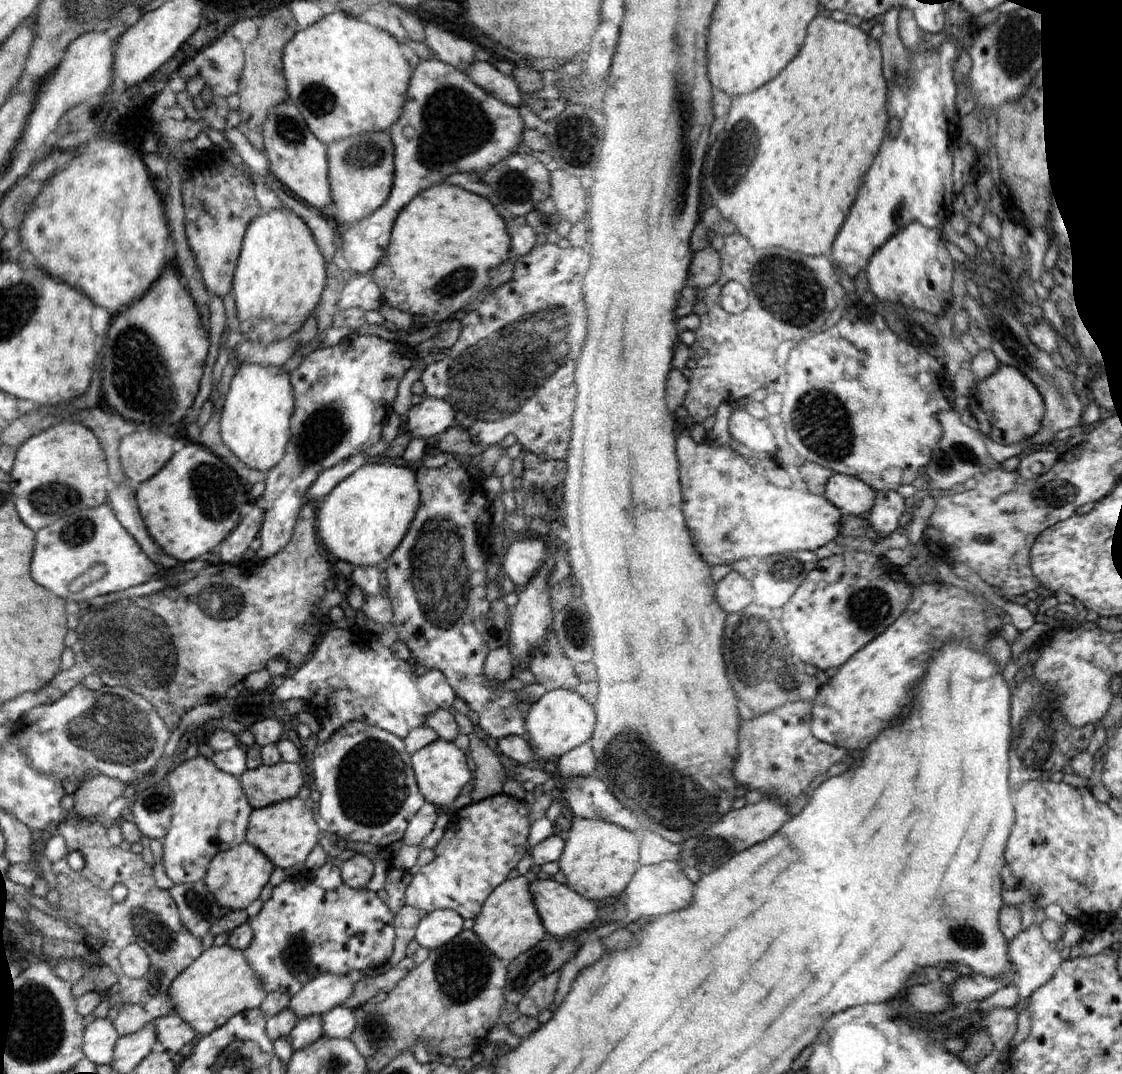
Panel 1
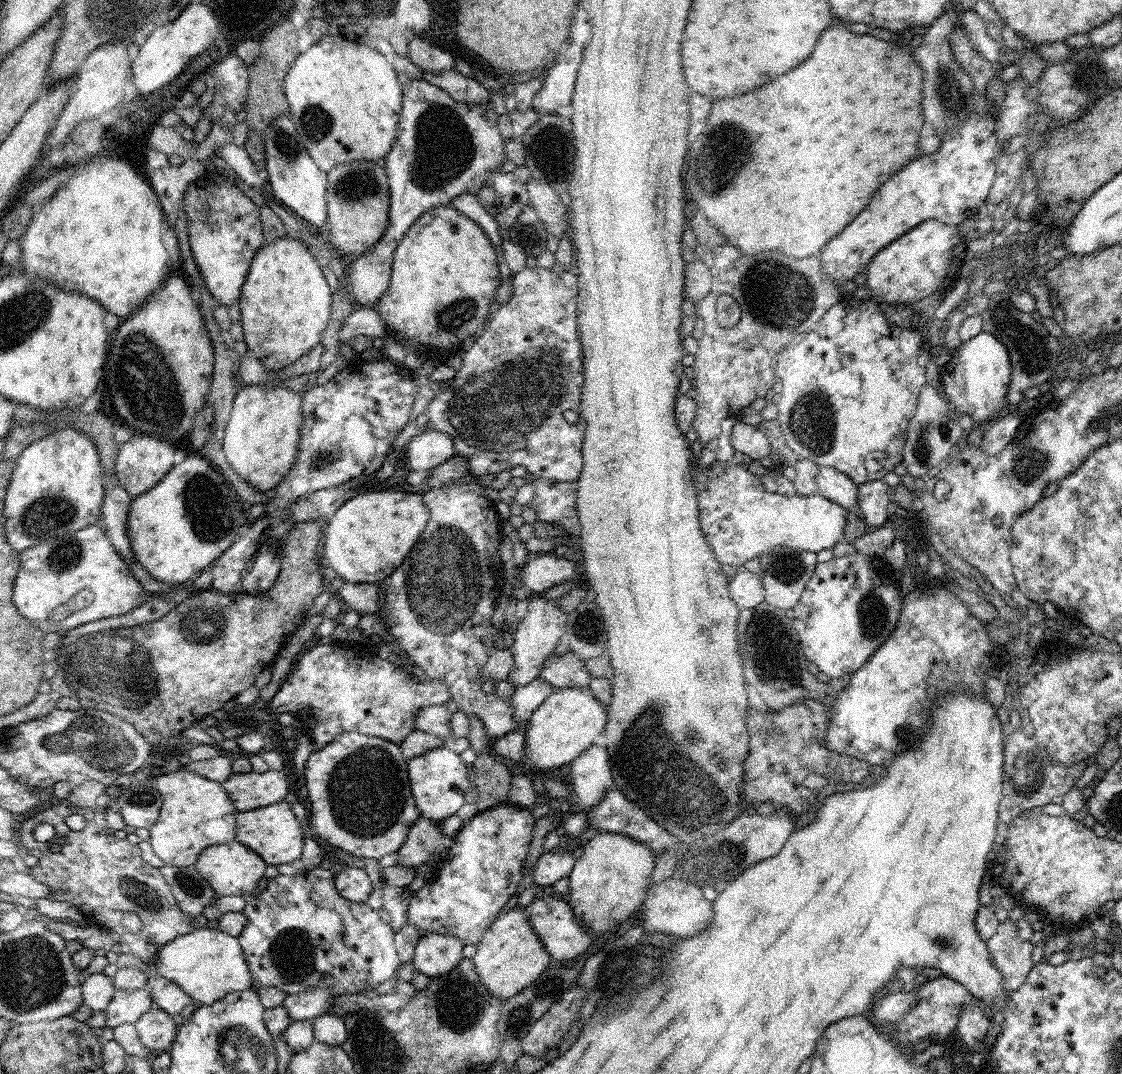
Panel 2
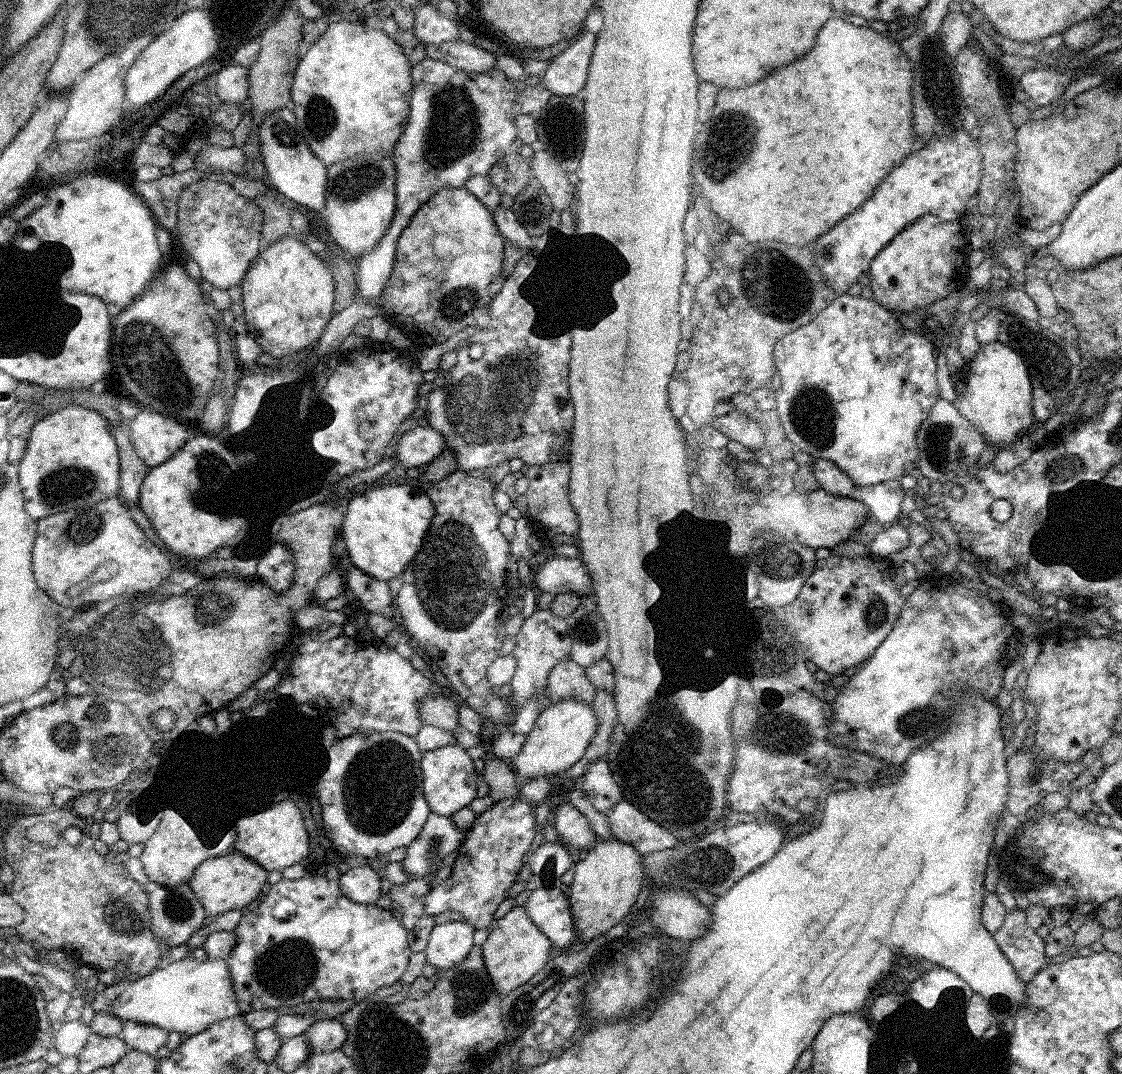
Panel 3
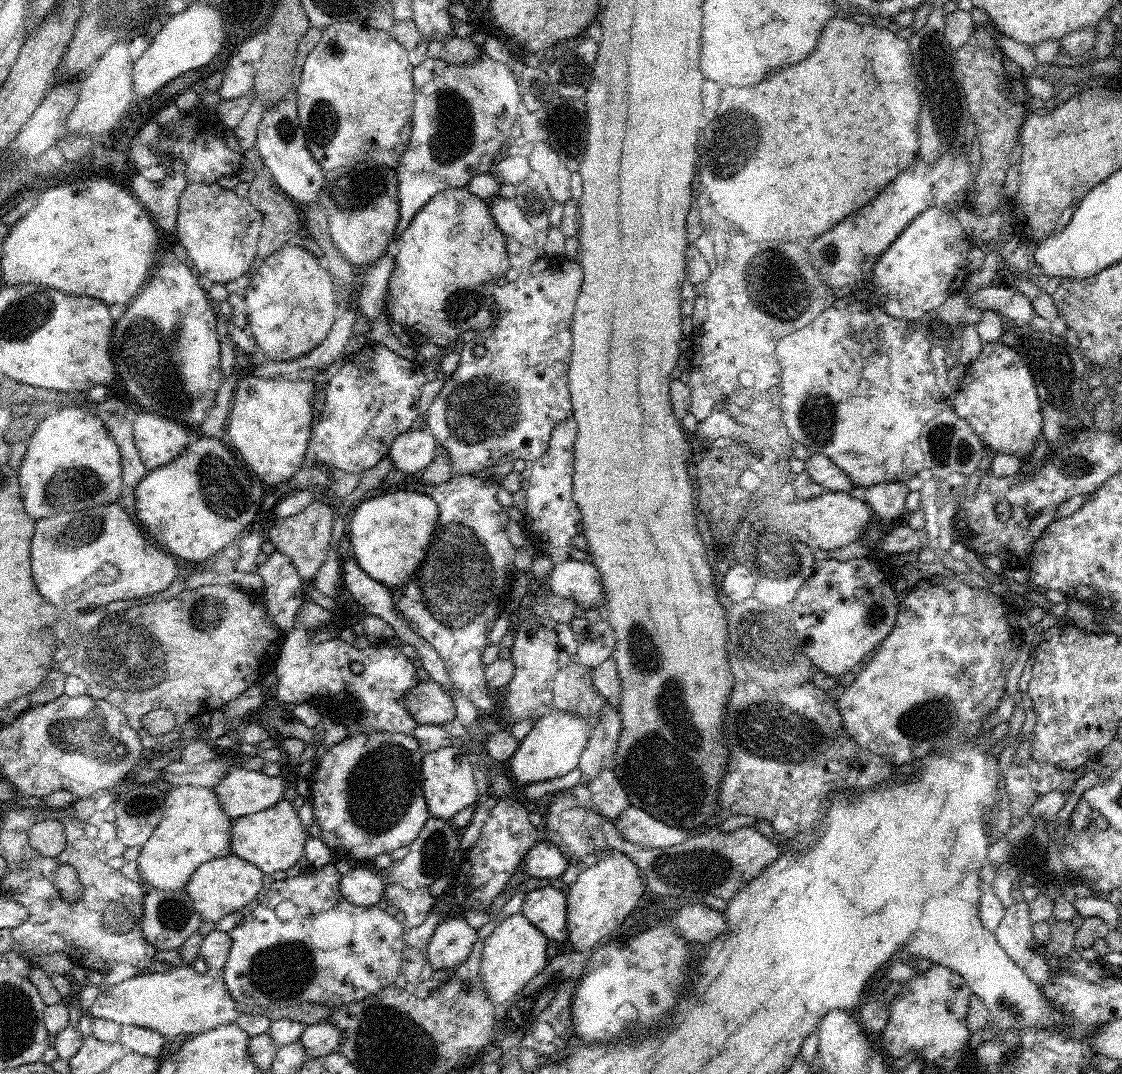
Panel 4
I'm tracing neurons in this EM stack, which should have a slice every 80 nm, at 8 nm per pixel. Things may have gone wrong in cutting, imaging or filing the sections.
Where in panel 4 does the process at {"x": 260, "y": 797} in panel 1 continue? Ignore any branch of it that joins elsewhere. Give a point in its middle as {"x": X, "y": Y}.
{"x": 241, "y": 793}

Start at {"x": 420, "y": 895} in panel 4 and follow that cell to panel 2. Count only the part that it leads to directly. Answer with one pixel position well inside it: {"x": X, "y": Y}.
{"x": 396, "y": 901}

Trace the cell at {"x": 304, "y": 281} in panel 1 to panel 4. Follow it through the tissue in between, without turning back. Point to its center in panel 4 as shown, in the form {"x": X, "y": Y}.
{"x": 291, "y": 303}

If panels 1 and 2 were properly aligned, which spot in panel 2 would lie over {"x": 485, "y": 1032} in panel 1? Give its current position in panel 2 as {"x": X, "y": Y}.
{"x": 486, "y": 1065}

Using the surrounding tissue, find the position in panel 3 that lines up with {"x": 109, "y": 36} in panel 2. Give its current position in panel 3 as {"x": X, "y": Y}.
{"x": 95, "y": 61}

